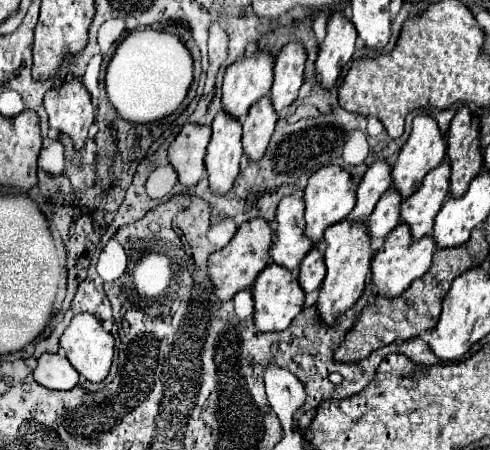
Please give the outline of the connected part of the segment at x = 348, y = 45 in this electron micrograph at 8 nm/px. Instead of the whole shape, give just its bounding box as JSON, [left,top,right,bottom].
[316,10,356,86]

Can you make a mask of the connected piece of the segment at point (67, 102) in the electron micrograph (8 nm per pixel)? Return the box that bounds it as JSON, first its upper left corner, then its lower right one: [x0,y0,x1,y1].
[44,78,94,150]

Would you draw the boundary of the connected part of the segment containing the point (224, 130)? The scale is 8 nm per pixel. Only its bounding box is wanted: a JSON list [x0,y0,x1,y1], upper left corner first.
[206,110,242,196]

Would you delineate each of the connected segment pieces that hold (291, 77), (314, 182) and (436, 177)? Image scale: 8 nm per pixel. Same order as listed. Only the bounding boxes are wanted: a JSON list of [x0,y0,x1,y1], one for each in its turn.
[[270,42,306,114],[304,164,356,242],[400,160,450,240]]

